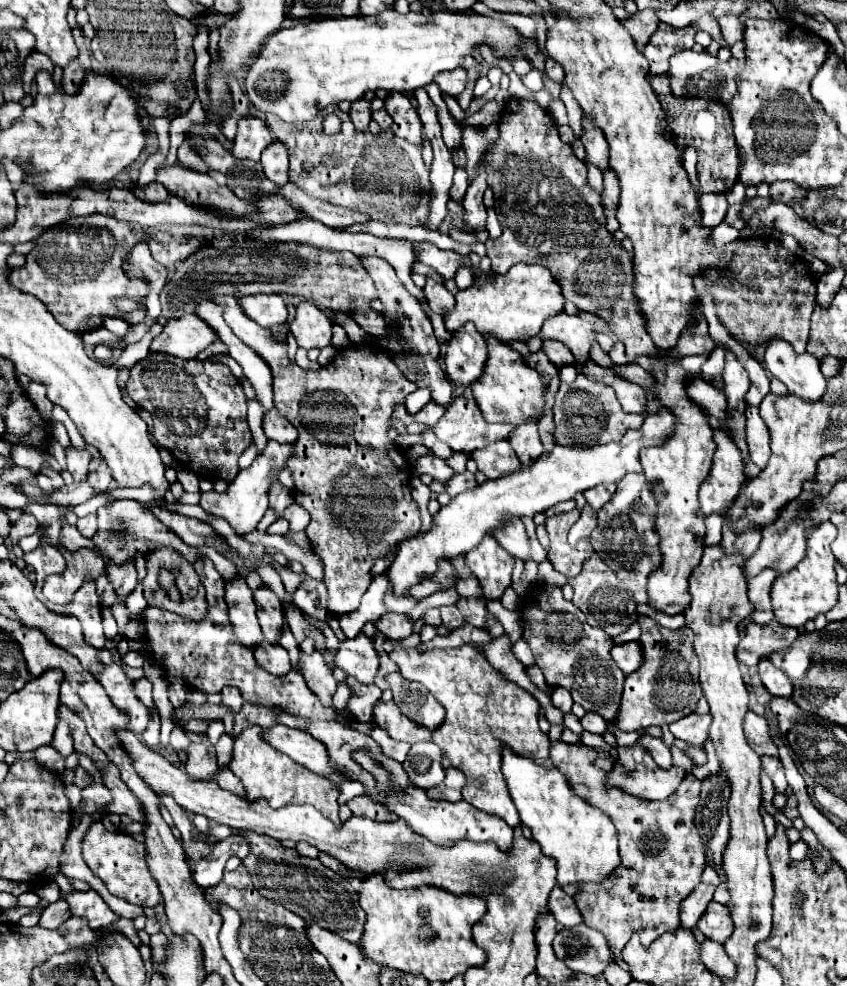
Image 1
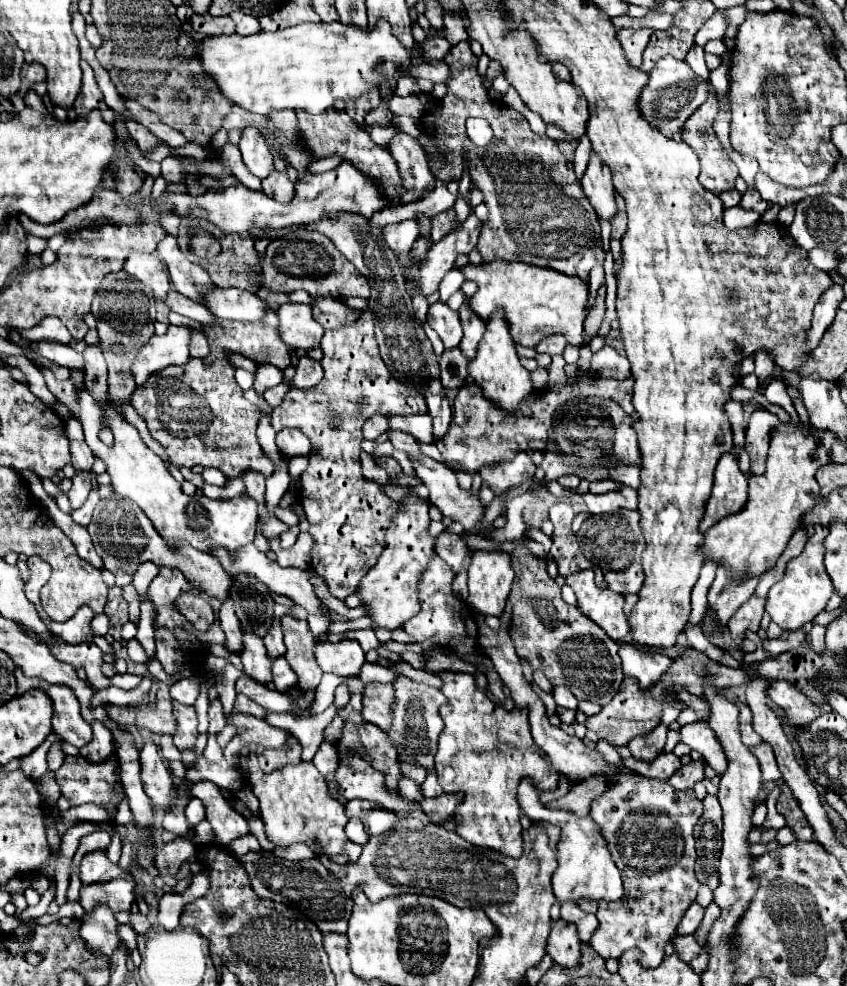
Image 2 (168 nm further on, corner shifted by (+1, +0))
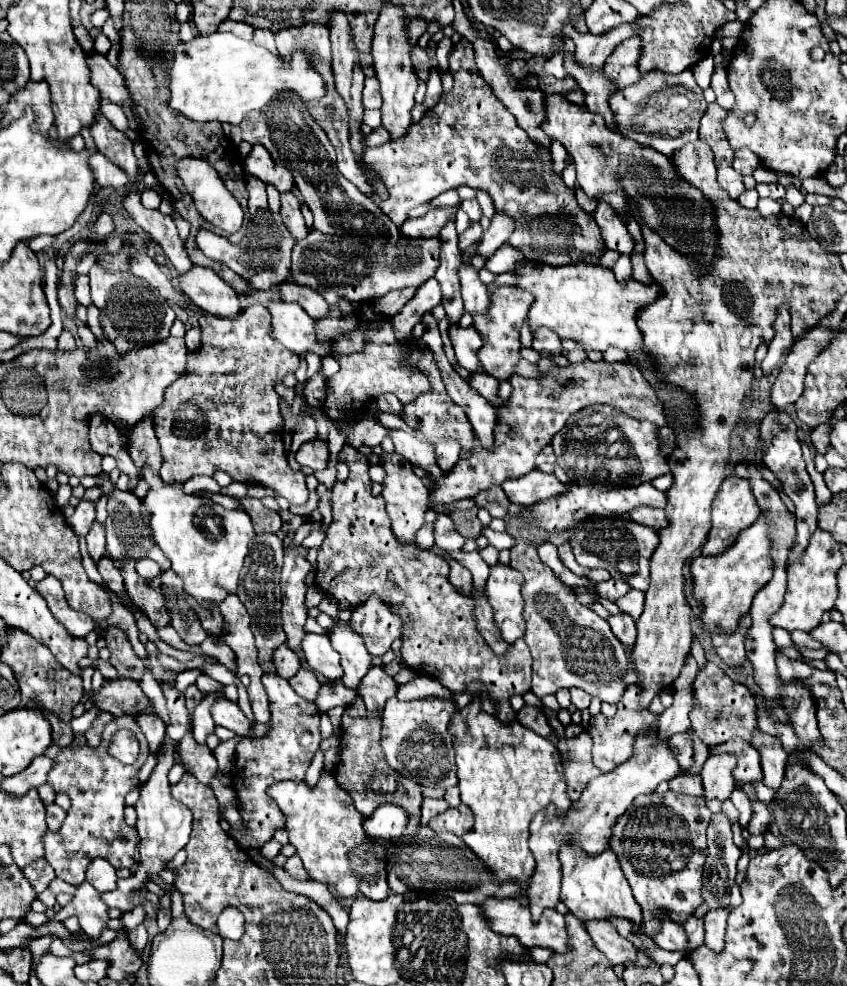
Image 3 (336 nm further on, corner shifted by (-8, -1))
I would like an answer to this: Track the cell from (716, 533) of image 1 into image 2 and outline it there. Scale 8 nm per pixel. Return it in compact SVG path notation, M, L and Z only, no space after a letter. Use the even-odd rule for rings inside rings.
M706 559L700 571L700 577L692 589L692 615L690 615L690 623L700 623L702 615L706 611L706 593L714 581L714 573L716 573L716 561L714 559Z

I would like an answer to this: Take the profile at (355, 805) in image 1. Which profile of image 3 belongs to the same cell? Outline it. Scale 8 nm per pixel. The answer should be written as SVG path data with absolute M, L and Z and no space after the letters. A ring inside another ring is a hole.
M395 804L379 806L369 818L365 818L363 828L375 840L397 840L407 826L407 812Z

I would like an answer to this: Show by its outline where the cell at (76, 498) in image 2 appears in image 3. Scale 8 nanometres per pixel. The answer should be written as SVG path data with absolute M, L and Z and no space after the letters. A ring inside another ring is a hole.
M79 500L73 516L69 518L69 524L77 536L87 536L91 530L91 524L95 522L95 504L89 500Z

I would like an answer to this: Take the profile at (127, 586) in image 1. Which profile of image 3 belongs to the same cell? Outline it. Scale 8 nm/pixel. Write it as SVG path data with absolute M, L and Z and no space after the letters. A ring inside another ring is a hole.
M107 628L105 642L107 642L107 648L111 652L109 662L117 670L119 676L129 676L133 680L139 680L145 674L145 664L133 652L133 648L127 640L127 634L123 630ZM129 668L135 668L135 670L129 670Z

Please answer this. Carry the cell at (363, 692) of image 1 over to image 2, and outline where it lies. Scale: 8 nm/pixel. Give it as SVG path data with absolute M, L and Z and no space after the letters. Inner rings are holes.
M352 693L346 707L338 711L338 715L344 719L344 733L340 739L340 751L344 749L360 749L364 751L366 759L386 775L386 785L390 789L398 789L398 779L402 775L396 759L396 751L390 743L390 737L372 723L366 723L362 719L362 693Z

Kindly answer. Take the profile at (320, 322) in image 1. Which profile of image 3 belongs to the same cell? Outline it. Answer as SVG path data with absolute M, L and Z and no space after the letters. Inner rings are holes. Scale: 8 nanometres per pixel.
M269 302L267 310L271 312L271 338L279 340L291 352L301 354L317 342L315 320L299 304Z

